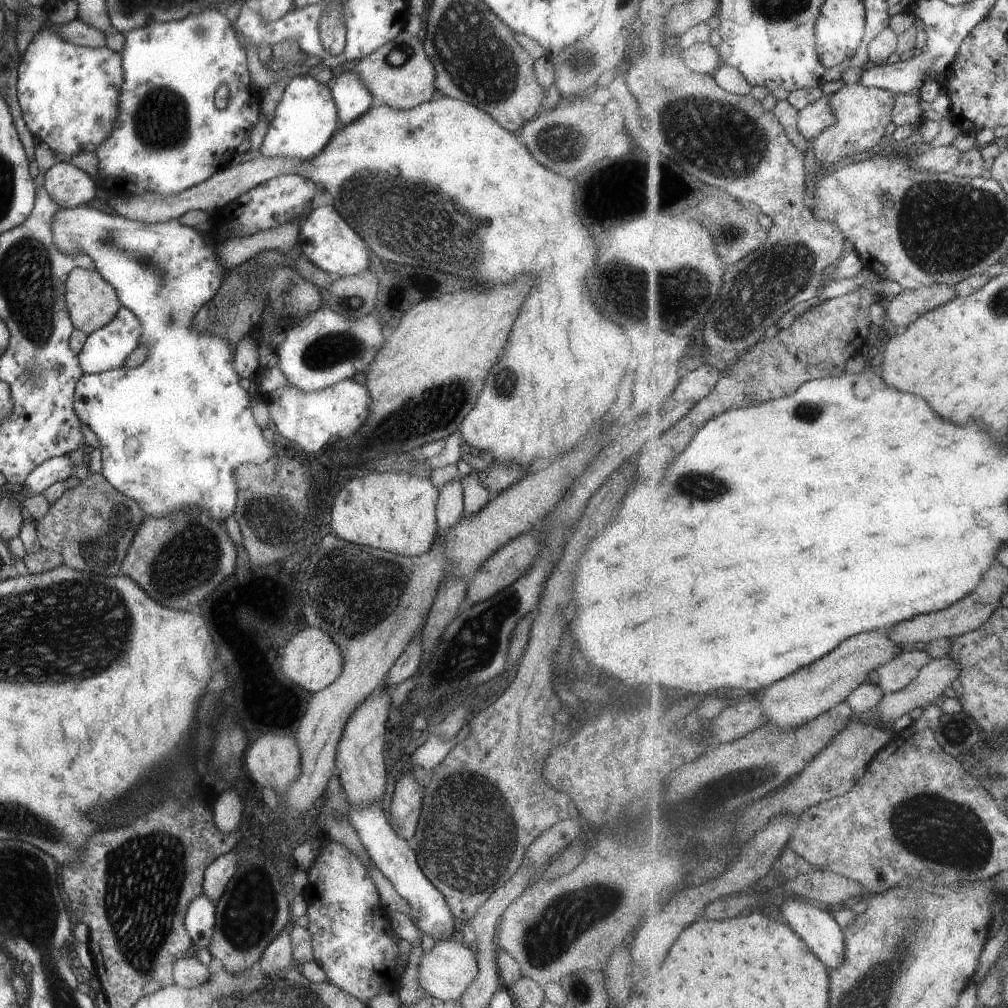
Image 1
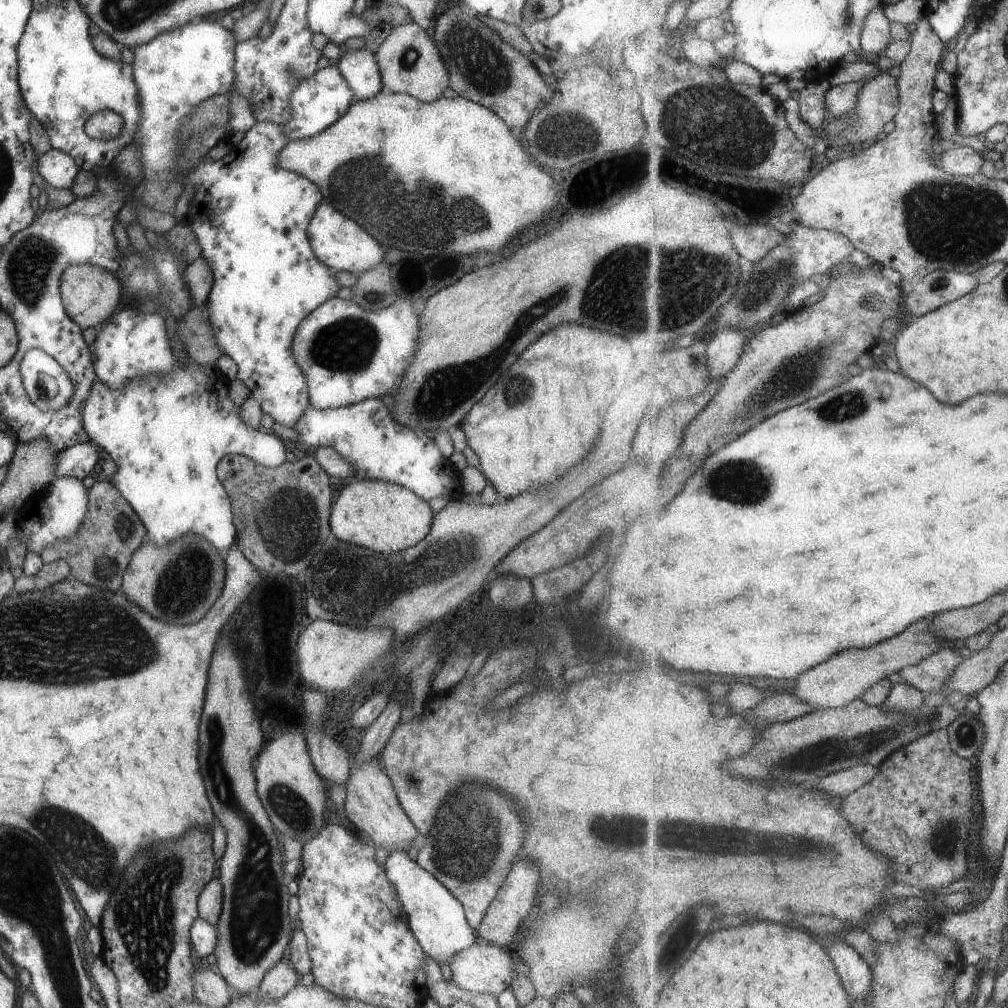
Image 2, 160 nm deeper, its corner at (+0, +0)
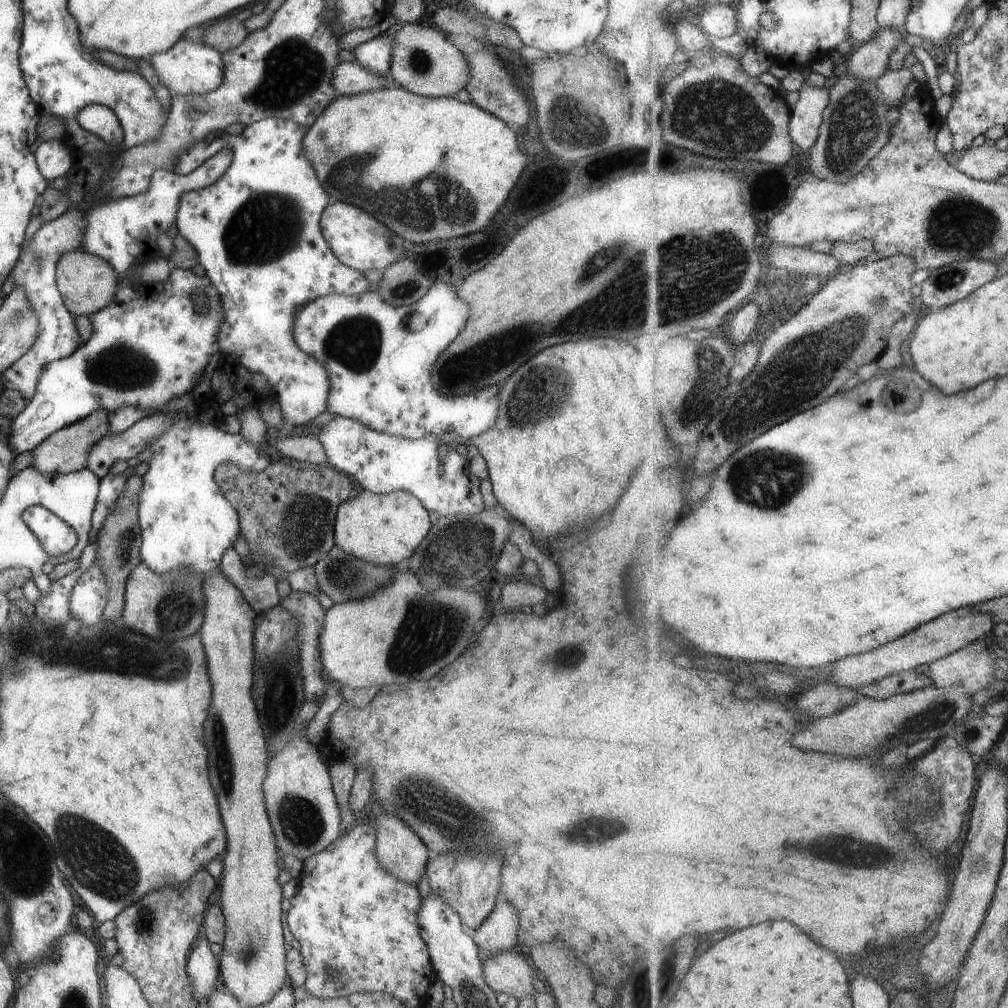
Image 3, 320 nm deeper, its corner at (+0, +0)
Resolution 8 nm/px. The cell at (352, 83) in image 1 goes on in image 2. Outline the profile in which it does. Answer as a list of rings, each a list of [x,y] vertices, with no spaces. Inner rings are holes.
[[[353,42],[348,43],[345,54],[338,57],[338,63],[335,65],[348,82],[348,85],[352,88],[352,93],[354,94],[353,100],[363,100],[384,90],[375,55],[362,45],[354,45]]]

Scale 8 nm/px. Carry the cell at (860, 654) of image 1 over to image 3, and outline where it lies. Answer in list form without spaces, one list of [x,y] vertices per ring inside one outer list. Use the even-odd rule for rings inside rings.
[[[975,606],[958,608],[885,646],[837,661],[827,680],[859,691],[861,685],[881,680],[889,675],[898,675],[900,672],[907,671],[911,674],[923,664],[932,665],[942,658],[969,647],[970,644],[979,642],[982,638],[989,639],[996,623],[991,613],[978,611]]]

